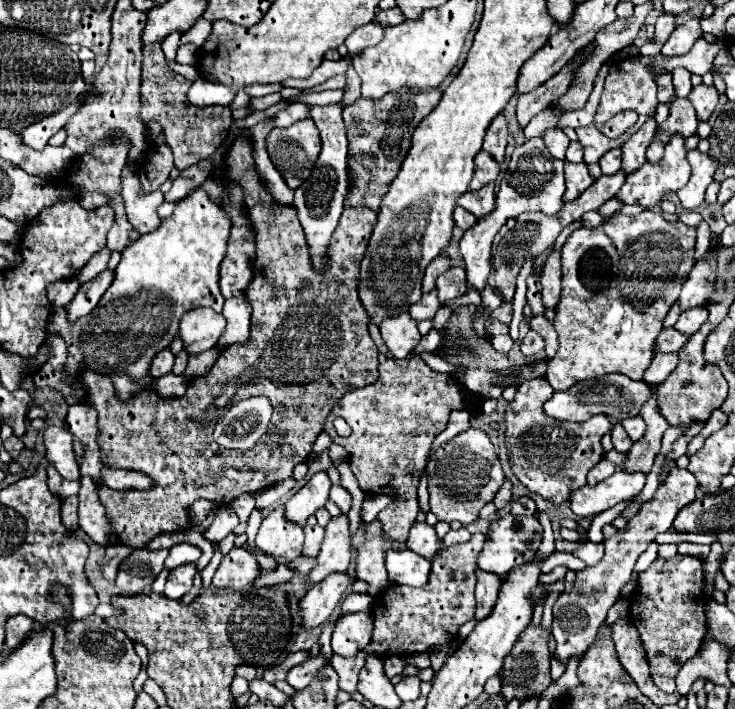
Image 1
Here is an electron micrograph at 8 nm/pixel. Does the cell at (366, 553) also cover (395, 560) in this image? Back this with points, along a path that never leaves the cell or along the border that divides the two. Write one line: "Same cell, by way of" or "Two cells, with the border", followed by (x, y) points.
Two cells, with the border (391, 584), (390, 580), (388, 579), (388, 572), (385, 568), (386, 553), (390, 549), (394, 551), (403, 551), (407, 548)

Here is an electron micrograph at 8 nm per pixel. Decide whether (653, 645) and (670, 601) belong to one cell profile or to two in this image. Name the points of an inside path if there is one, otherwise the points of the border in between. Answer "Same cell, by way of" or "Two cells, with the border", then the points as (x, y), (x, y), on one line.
Same cell, by way of (660, 624)

